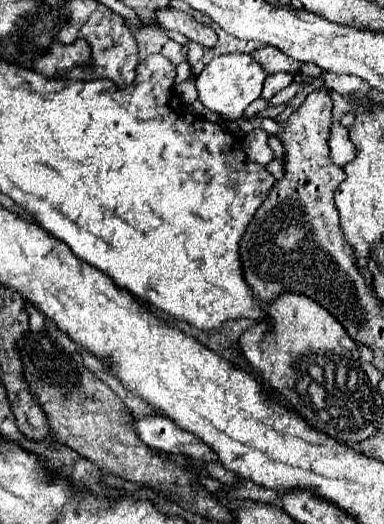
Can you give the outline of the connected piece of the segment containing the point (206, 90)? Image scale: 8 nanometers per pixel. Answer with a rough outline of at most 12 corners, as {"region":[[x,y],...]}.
{"region":[[245,53],[215,57],[199,101],[229,121],[261,95],[265,71]]}

